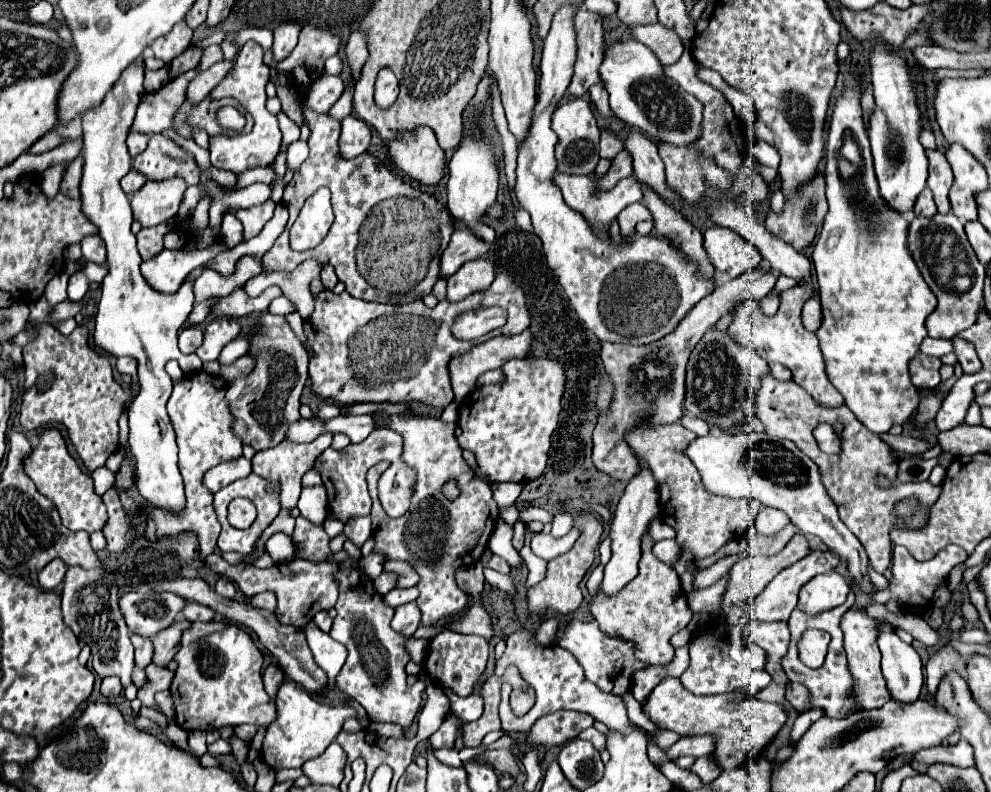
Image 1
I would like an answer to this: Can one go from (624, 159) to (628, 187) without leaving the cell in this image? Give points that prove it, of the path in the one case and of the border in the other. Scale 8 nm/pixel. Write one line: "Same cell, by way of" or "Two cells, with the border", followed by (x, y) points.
Two cells, with the border (593, 175), (594, 185), (596, 186), (596, 189), (599, 189), (600, 191), (608, 191), (608, 189), (613, 189), (623, 178), (634, 175)

